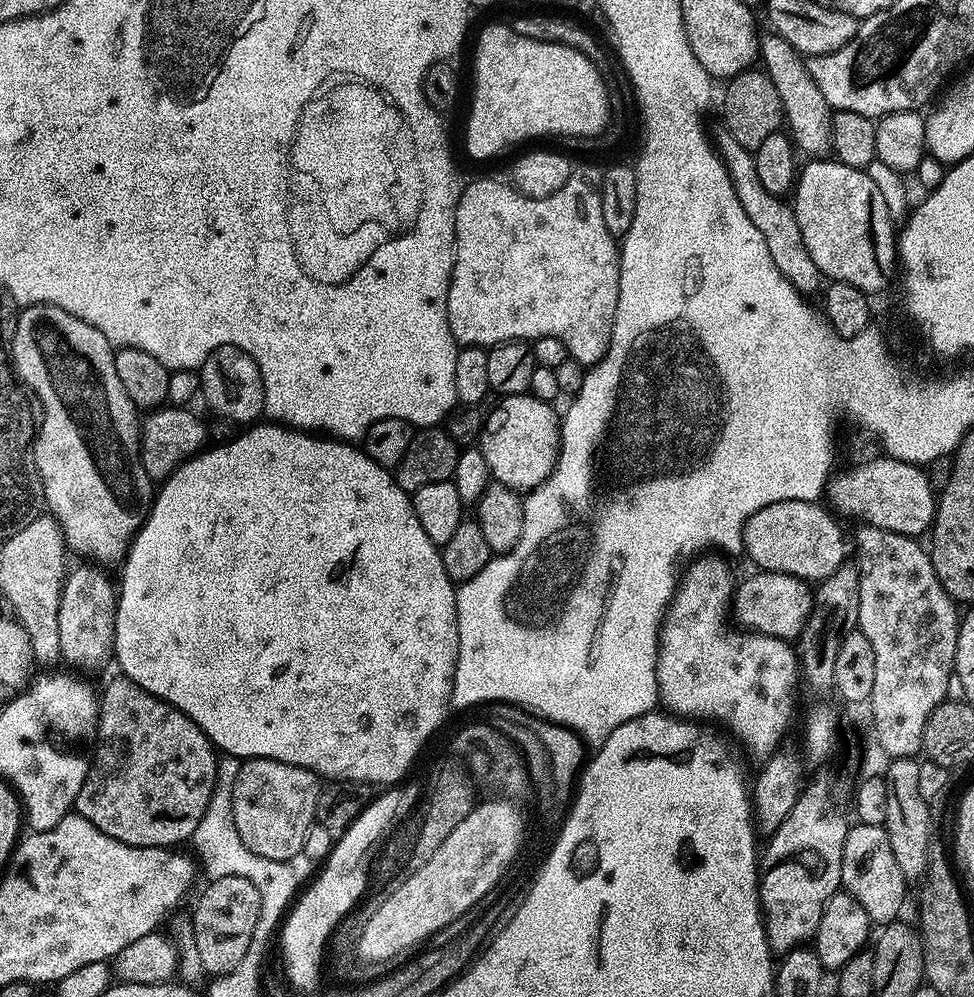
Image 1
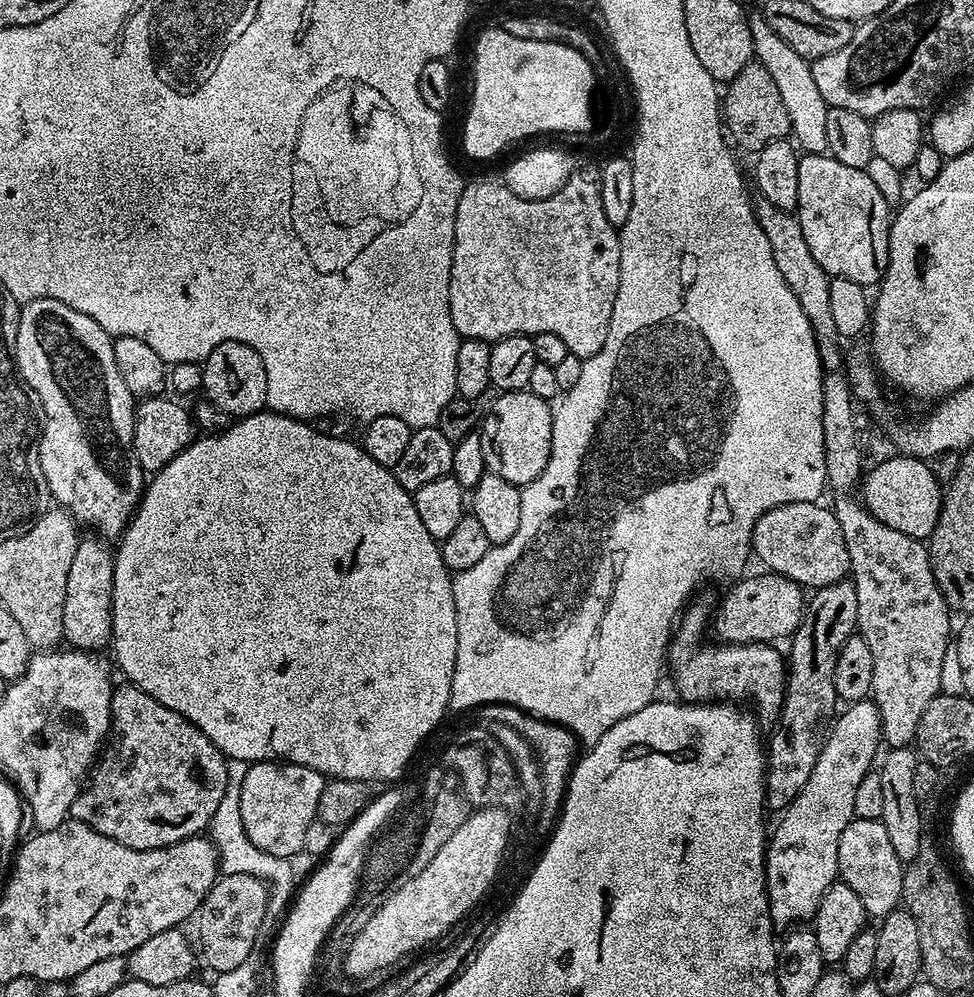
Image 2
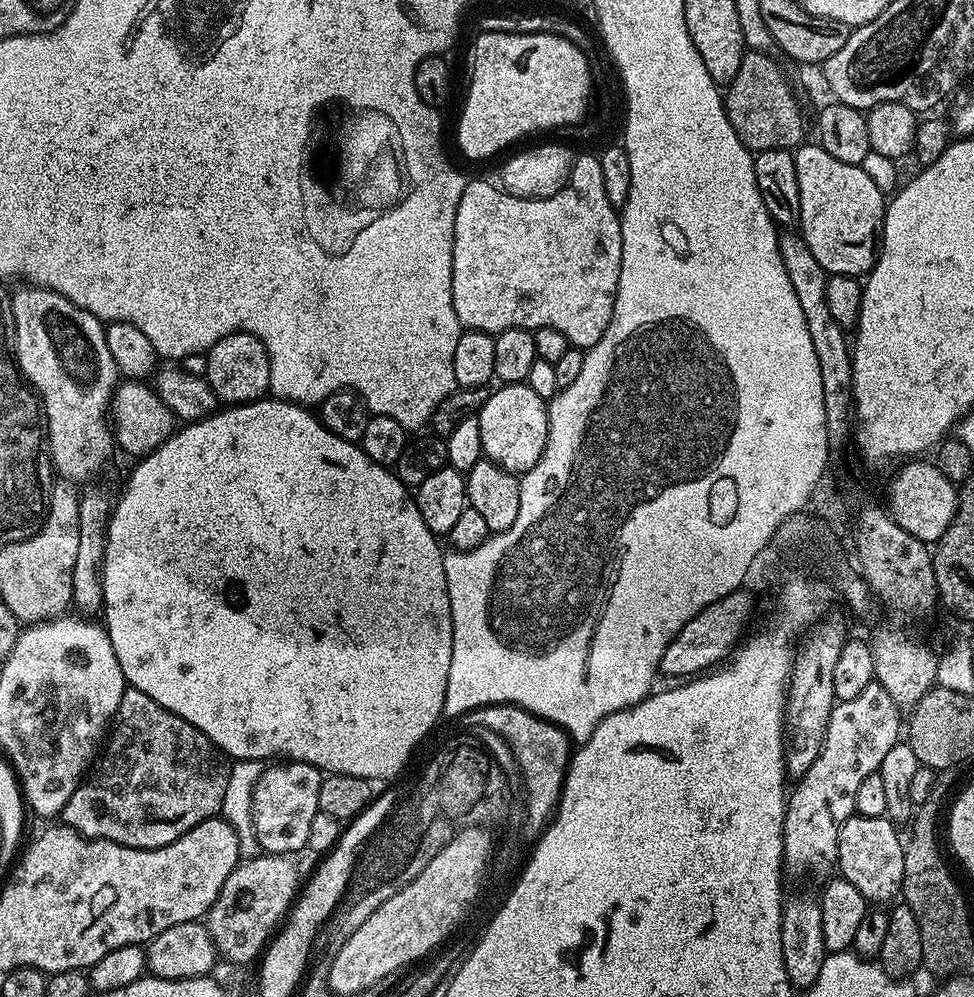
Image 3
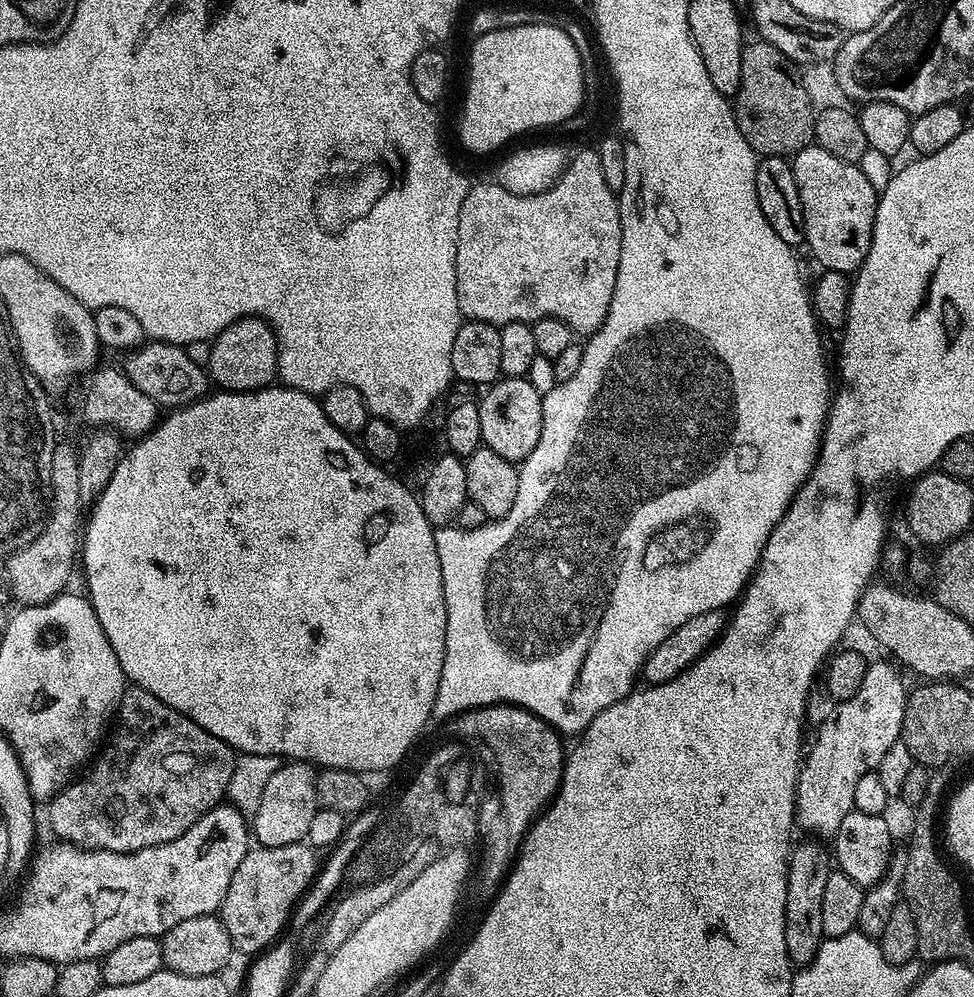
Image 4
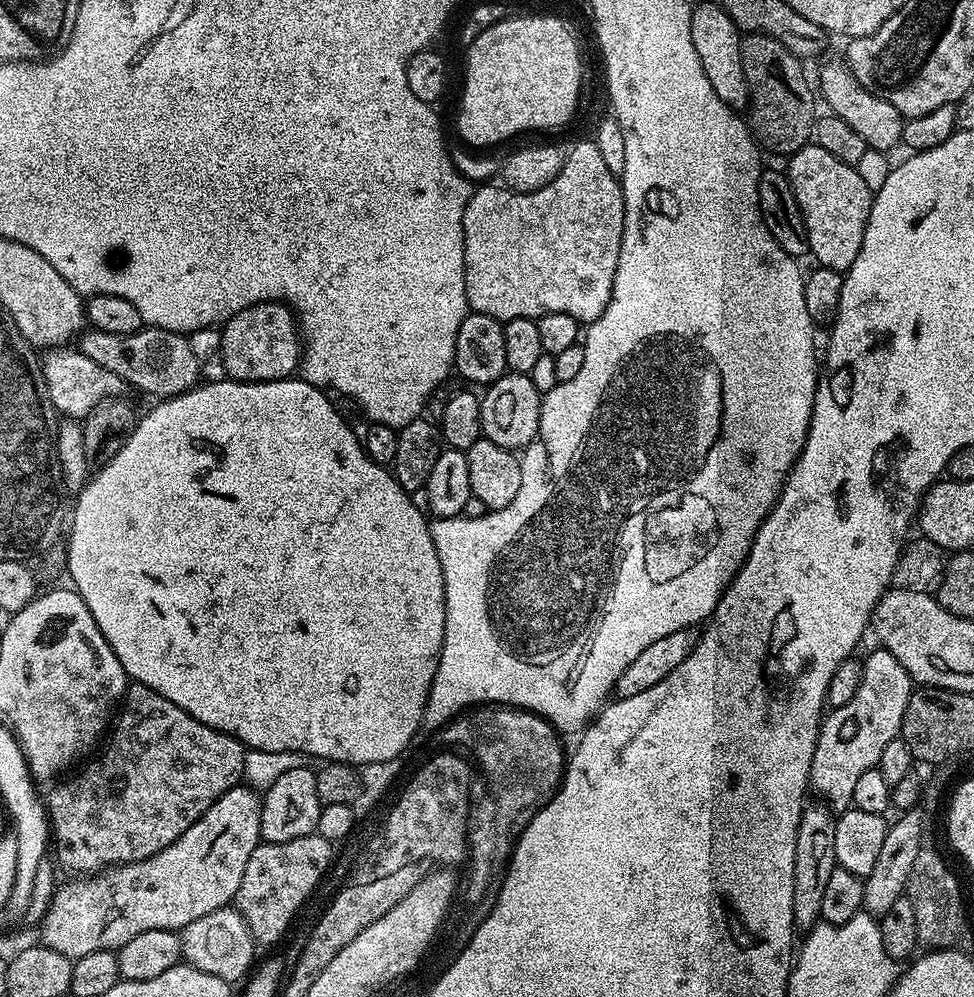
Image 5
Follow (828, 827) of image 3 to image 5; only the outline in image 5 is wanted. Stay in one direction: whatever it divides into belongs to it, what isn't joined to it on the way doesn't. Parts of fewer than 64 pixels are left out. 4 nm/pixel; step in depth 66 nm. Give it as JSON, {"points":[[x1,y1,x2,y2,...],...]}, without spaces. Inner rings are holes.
{"points":[[884,647,876,650,863,657,862,686,858,686,858,694,854,694,846,706,833,708,823,717,810,762,811,791,817,792,820,795,817,797,836,814,852,807,854,786,860,775,877,767,882,750,901,735,903,715,914,691,910,674,897,658]]}

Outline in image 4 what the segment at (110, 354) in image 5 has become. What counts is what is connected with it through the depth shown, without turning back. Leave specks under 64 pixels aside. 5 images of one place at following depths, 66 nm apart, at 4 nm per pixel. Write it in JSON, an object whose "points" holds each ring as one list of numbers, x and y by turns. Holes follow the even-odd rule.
{"points":[[149,339,125,356,128,356,122,363,125,378,134,382,134,386,138,386,138,390,142,390,142,394,146,394,146,398,153,400,161,409,184,408,209,395,210,377,207,371,199,368,181,345]]}

